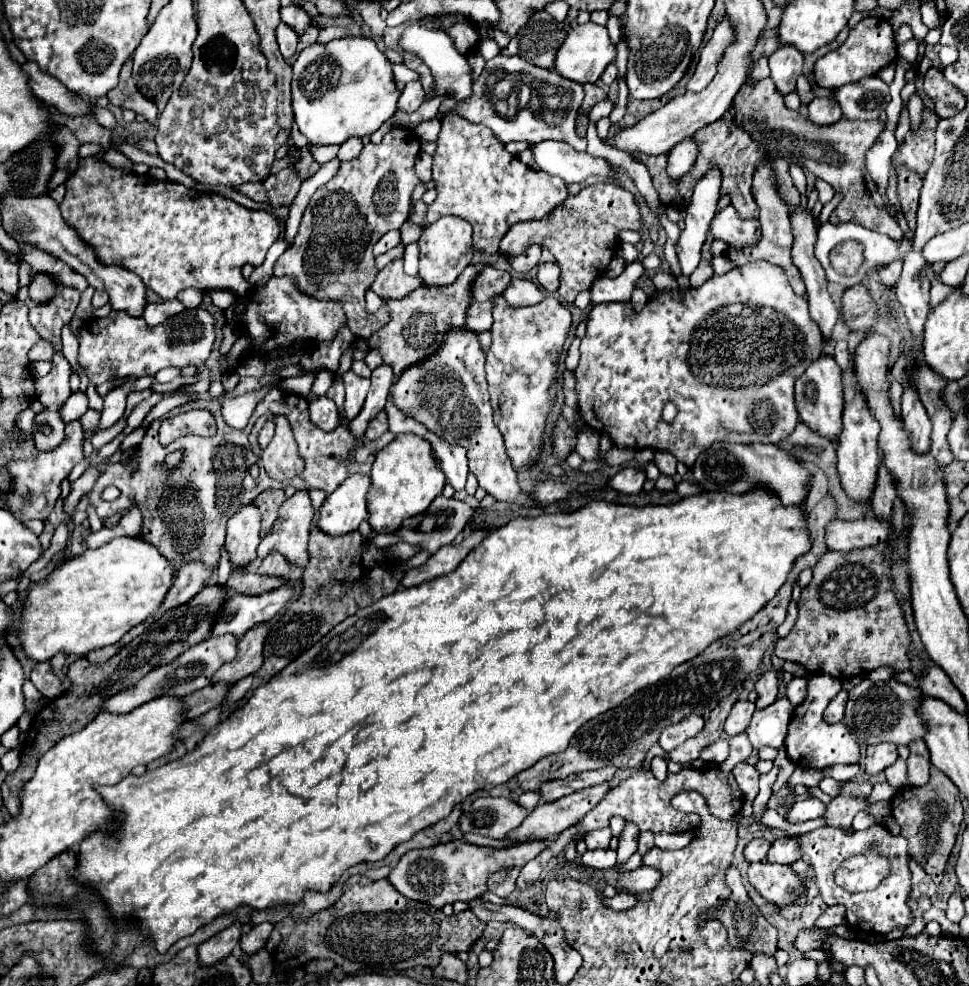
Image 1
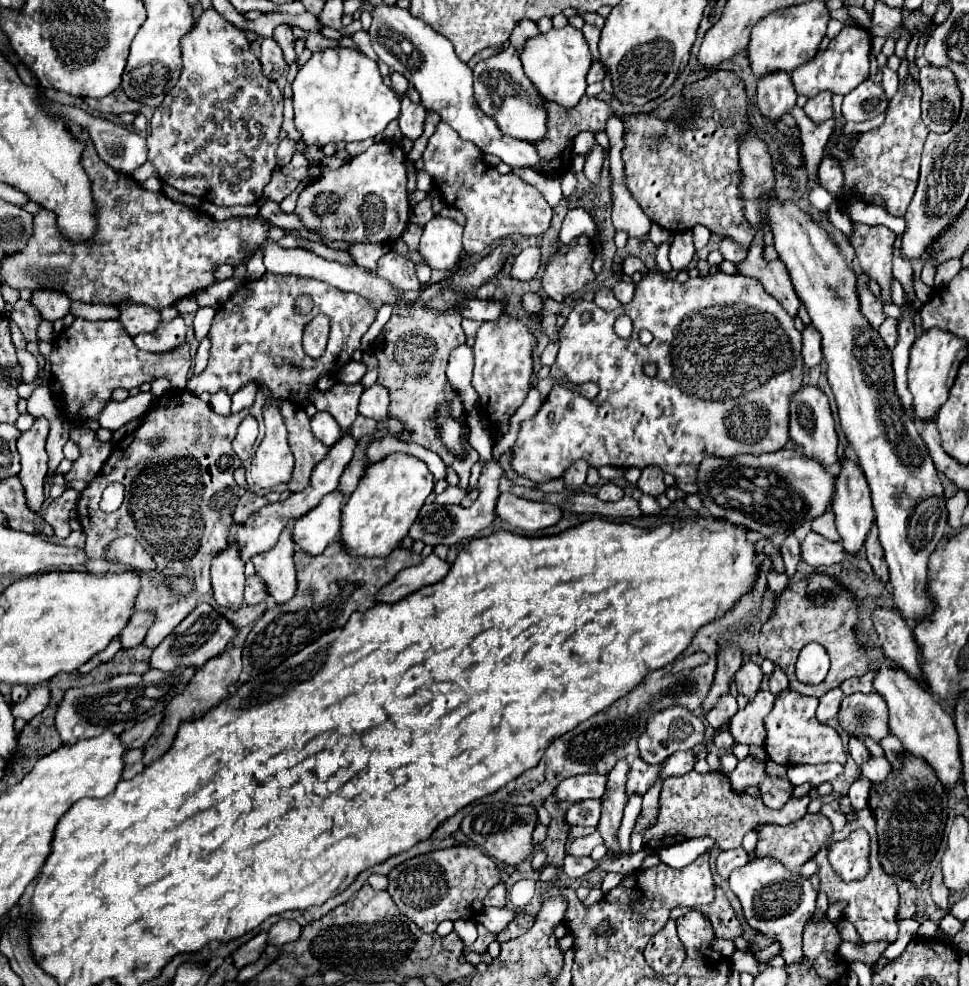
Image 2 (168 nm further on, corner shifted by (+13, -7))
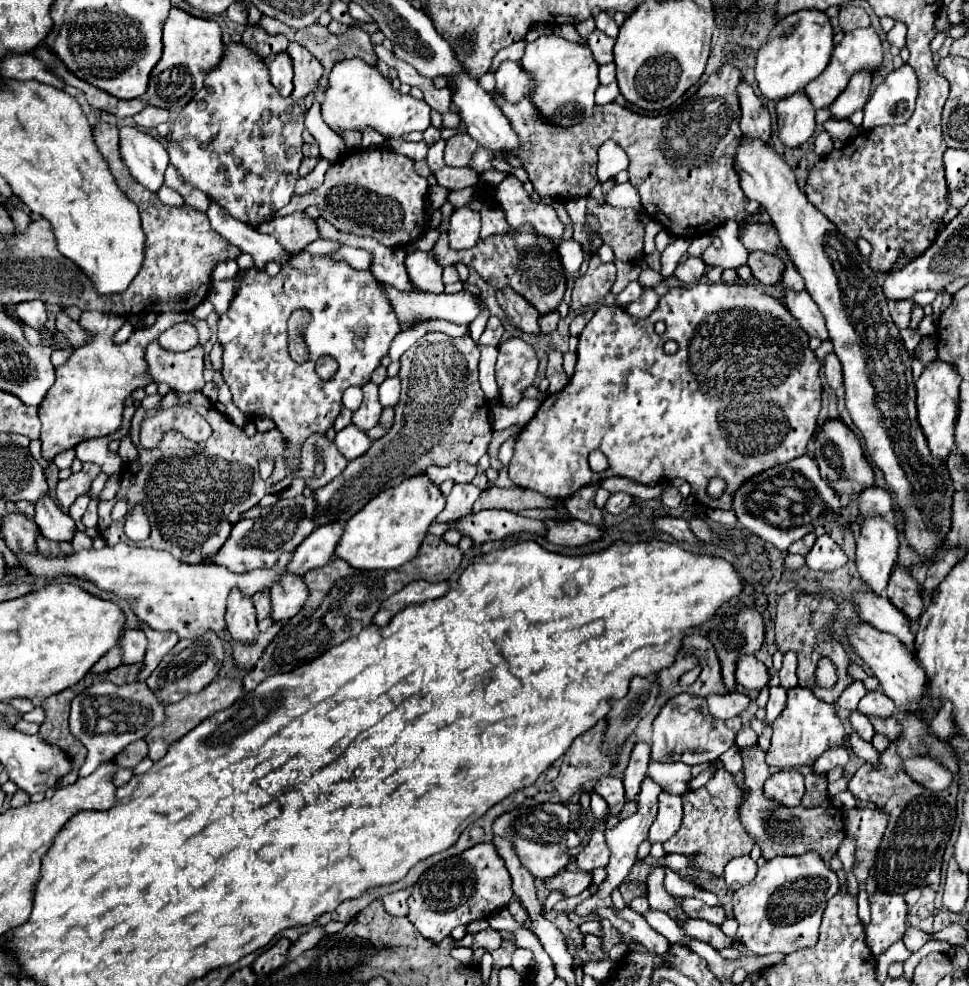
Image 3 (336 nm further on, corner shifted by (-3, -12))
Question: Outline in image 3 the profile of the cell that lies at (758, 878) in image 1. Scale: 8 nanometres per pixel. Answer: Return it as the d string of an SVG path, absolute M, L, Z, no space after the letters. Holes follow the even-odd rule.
M816 852L802 856L778 856L758 868L756 878L744 888L734 892L734 916L738 920L736 938L744 942L752 954L772 952L798 952L800 948L812 948L818 940L818 928L822 922L828 900L838 892L836 874L822 862Z

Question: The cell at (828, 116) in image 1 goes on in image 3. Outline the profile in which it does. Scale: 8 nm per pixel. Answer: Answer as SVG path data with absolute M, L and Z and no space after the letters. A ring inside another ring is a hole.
M858 72L856 76L852 76L846 90L830 104L832 118L836 120L850 118L856 110L860 110L868 102L870 88L872 88L872 76L868 72Z

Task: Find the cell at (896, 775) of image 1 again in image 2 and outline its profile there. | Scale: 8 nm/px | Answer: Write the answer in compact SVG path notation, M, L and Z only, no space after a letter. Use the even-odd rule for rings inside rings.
M870 757L868 763L864 761L864 765L860 765L860 769L862 769L862 775L864 775L864 777L868 777L870 781L880 783L880 781L884 781L886 775L890 773L890 763L888 763L888 759L884 759L884 757Z

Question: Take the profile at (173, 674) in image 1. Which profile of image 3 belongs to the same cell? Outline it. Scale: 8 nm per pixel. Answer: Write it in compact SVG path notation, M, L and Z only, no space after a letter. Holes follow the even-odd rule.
M98 682L86 688L72 700L70 710L70 732L80 738L80 742L88 750L78 776L92 774L100 766L100 762L112 760L130 742L144 738L154 726L164 724L164 720L166 704L160 704L160 700L156 700L156 694L152 694L146 682L134 682L124 686L116 686L112 682Z

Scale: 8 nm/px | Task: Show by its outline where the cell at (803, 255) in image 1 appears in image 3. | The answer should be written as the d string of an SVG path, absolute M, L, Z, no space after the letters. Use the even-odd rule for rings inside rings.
M830 352L826 354L824 358L824 374L826 374L826 380L830 384L832 390L840 388L842 386L842 368L840 368L840 360Z

